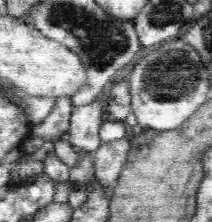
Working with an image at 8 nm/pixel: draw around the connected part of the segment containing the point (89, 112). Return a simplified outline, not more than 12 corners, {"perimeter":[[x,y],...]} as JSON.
{"perimeter":[[105,106],[73,110],[65,139],[76,153],[101,145],[99,130]]}

